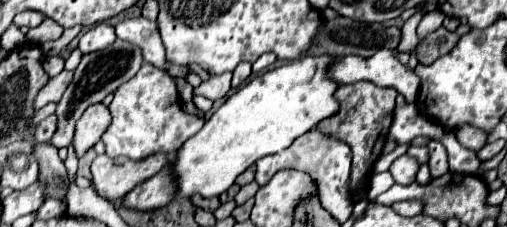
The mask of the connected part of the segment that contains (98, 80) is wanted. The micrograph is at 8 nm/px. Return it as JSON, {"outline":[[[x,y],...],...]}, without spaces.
{"outline":[[[116,40],[110,48],[112,50],[106,48],[106,50],[84,54],[80,66],[74,70],[74,80],[68,86],[68,90],[64,92],[62,100],[58,102],[58,110],[56,110],[60,122],[58,122],[56,134],[50,140],[56,148],[62,148],[62,146],[70,144],[70,140],[74,136],[74,124],[76,124],[76,120],[80,118],[80,114],[90,104],[102,102],[110,92],[114,92],[120,84],[128,82],[140,70],[140,66],[142,66],[142,54],[140,54],[138,46],[132,46],[130,42],[124,42],[124,40]]]}

